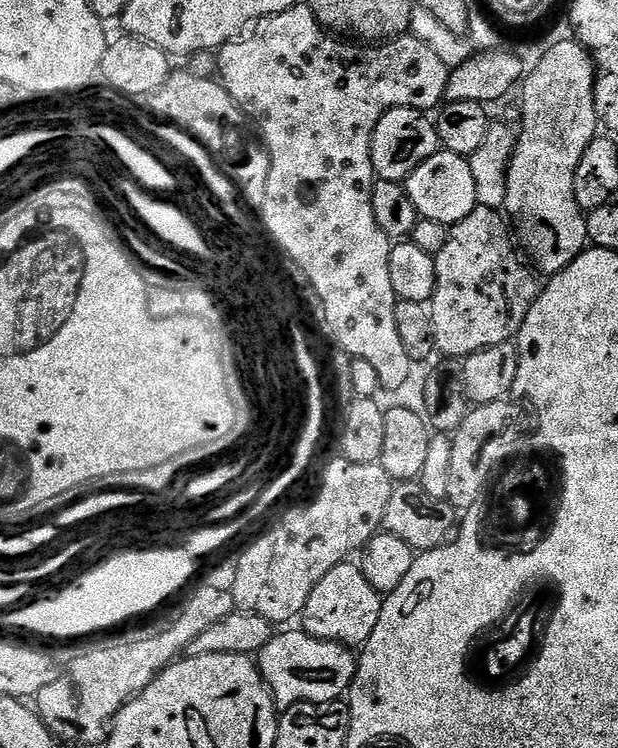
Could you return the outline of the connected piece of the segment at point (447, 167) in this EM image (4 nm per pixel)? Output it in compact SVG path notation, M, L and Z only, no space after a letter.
M447 150L435 152L418 170L403 181L404 188L410 194L410 202L418 210L420 217L439 224L453 225L462 222L478 207L478 186L474 186L474 170L470 170L470 159Z

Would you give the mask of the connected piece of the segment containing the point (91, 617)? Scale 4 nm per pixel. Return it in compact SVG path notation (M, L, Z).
M155 552L152 556L120 556L112 564L104 564L100 572L92 572L88 580L80 580L77 588L72 588L61 600L52 604L40 604L35 610L14 610L10 620L16 628L24 632L37 632L40 636L53 636L56 640L68 640L71 636L88 636L91 632L100 632L103 628L112 628L115 624L124 624L151 608L156 608L167 596L172 596L196 572L198 565L188 561L184 552Z

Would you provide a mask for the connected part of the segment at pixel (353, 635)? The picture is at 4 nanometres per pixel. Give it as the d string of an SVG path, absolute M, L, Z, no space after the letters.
M345 562L334 566L334 570L330 570L330 574L326 574L318 586L314 586L314 594L306 598L302 628L314 638L356 650L366 643L370 634L374 634L374 626L378 626L383 605L381 593L366 582L366 574L362 574L359 563Z

